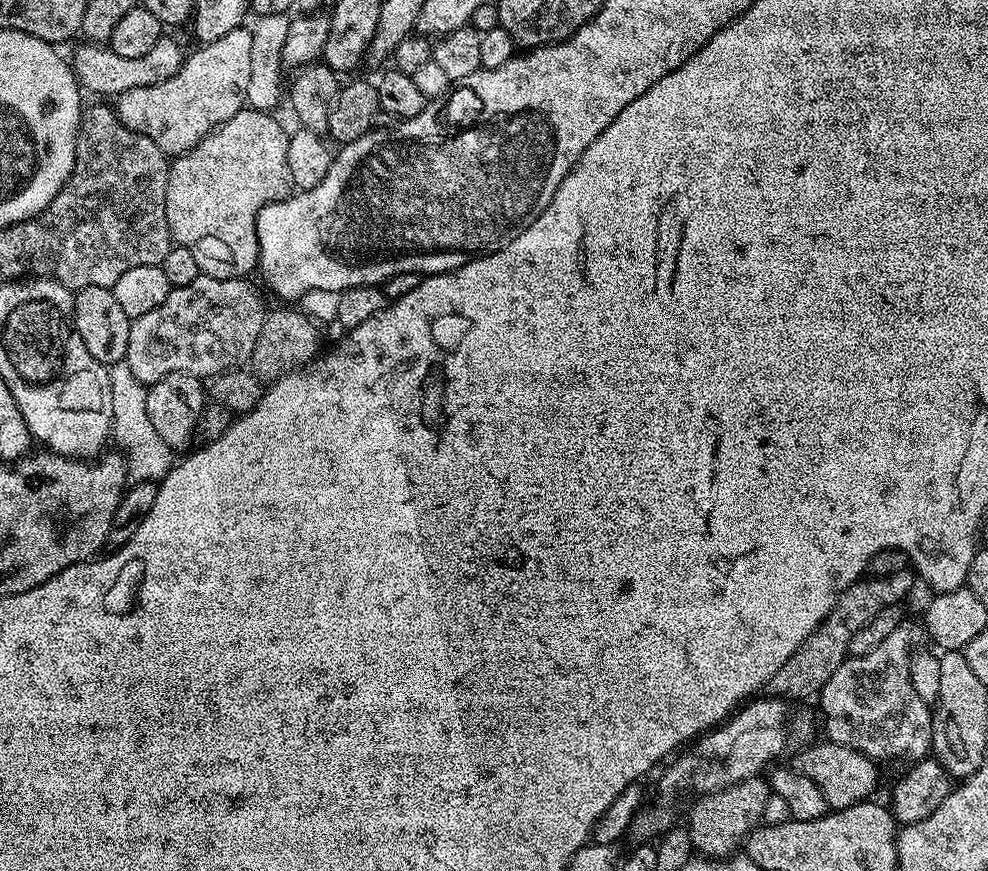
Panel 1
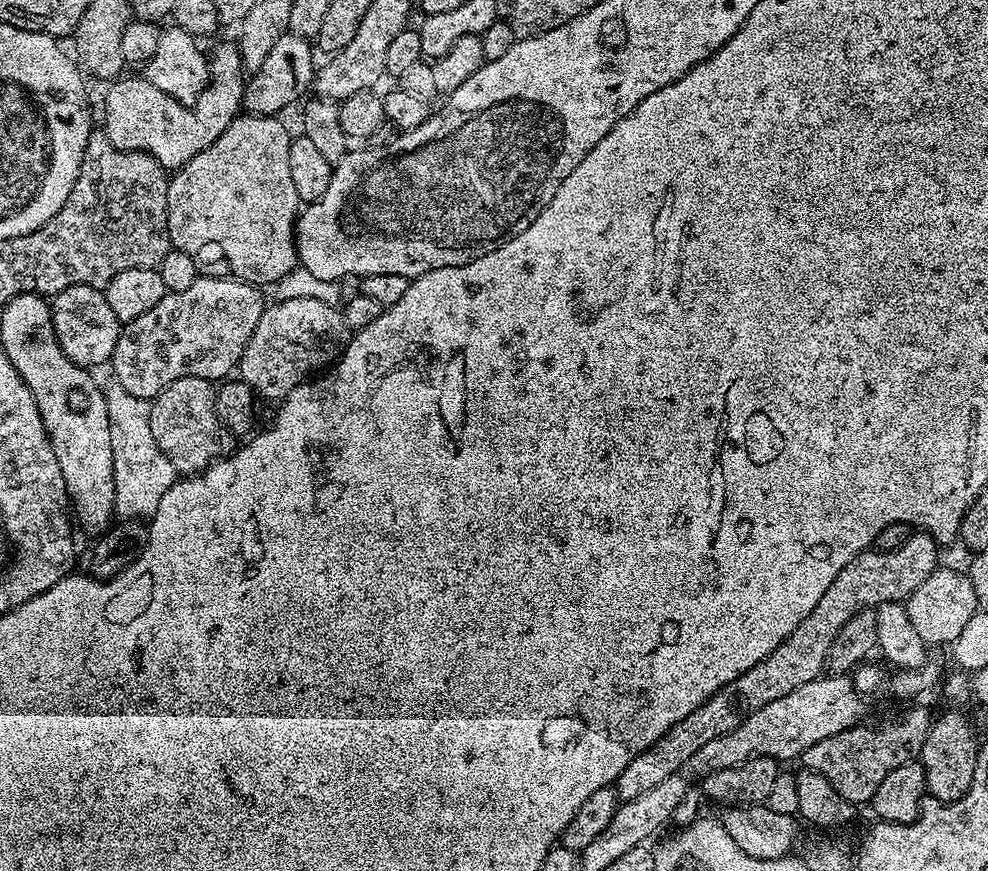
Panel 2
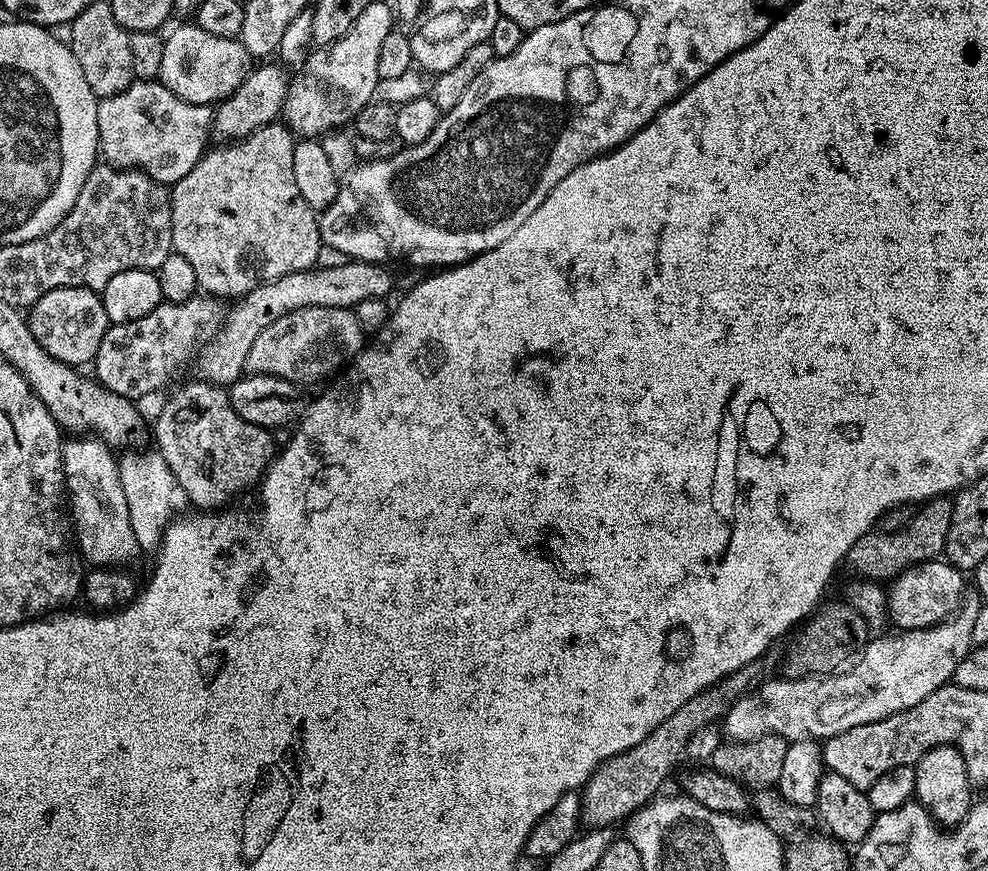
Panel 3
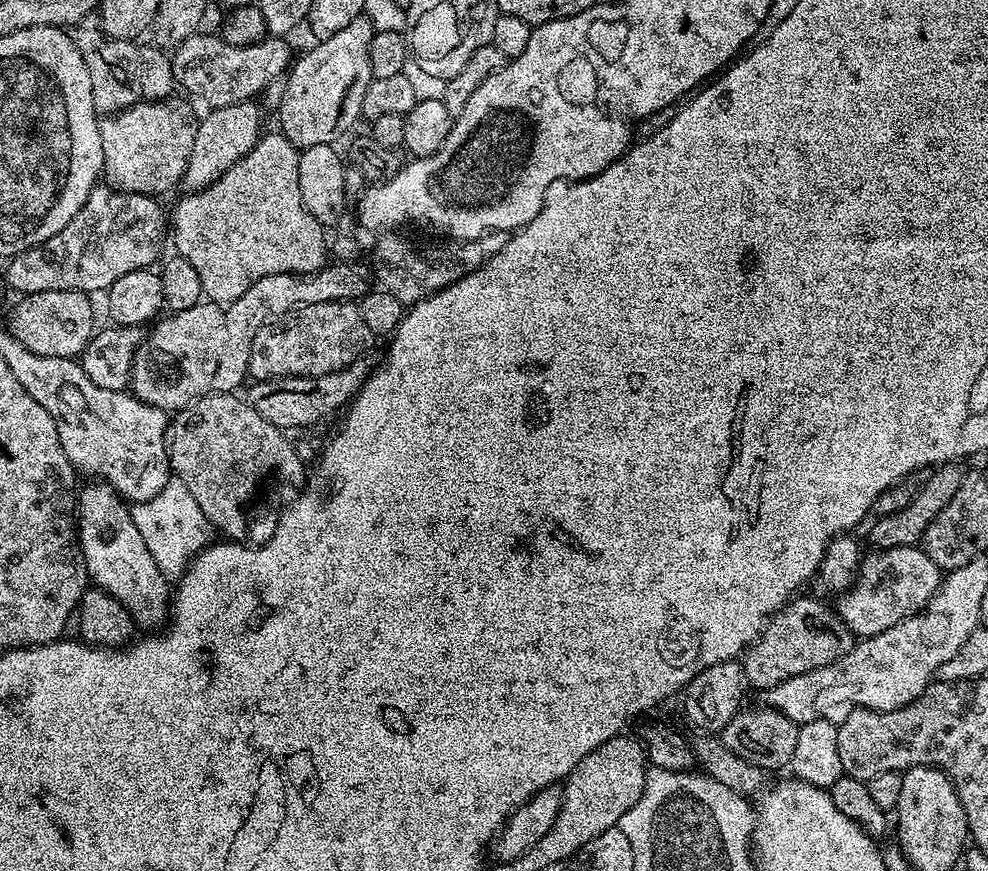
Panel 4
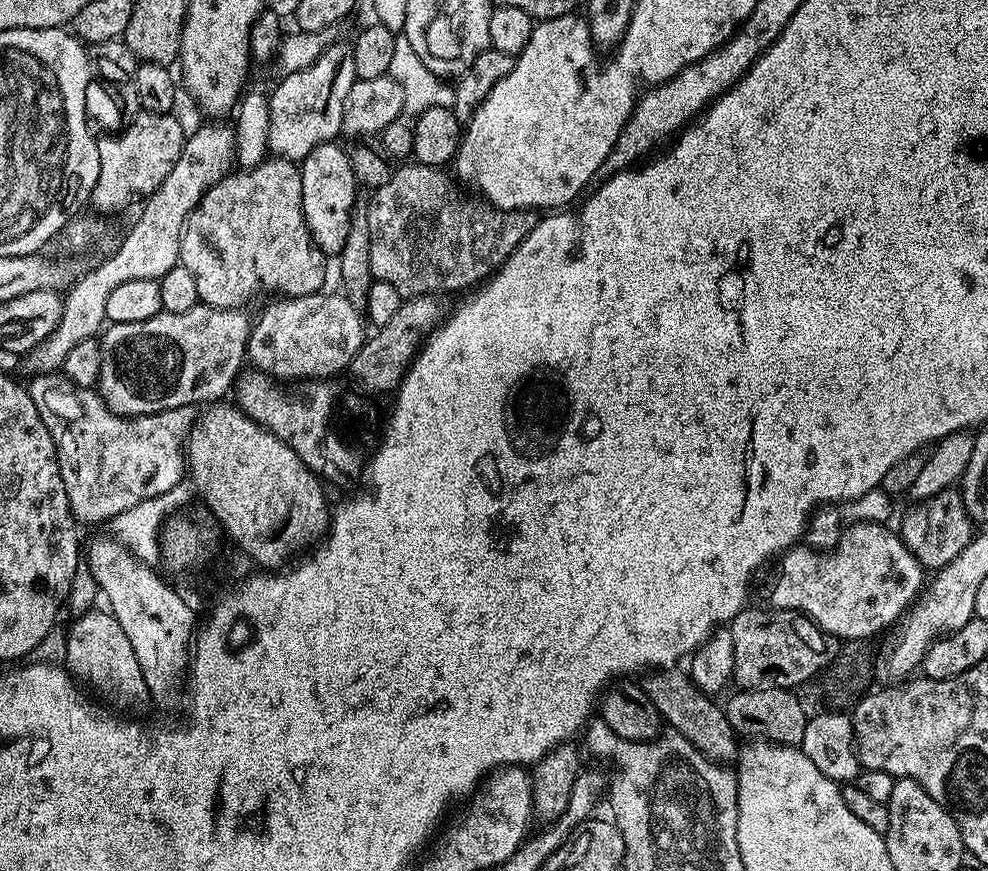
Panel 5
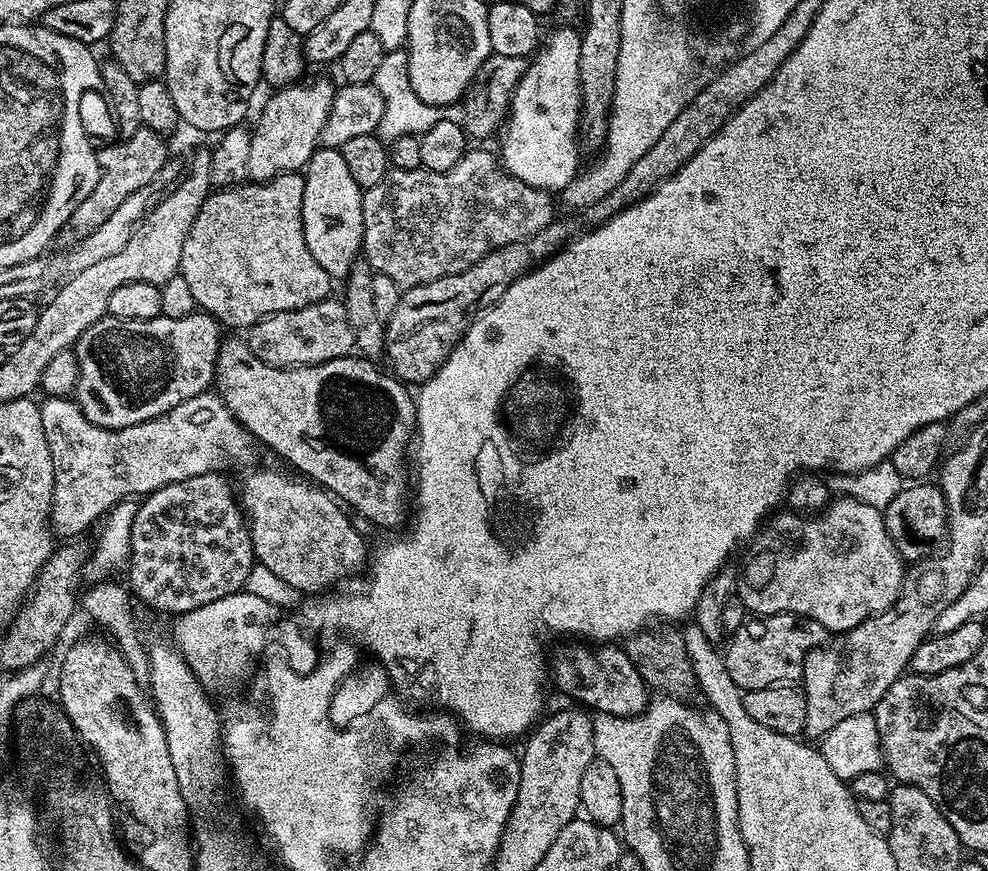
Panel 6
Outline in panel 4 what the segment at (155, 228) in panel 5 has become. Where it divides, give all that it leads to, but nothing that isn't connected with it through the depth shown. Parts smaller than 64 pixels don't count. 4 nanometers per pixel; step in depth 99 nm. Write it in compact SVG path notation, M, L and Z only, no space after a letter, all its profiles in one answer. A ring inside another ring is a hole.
M255 99L243 100L230 106L222 106L205 111L199 117L194 134L194 146L190 149L190 160L186 162L183 187L188 192L200 192L206 186L213 184L230 166L234 166L250 151L260 139L260 116L262 108Z

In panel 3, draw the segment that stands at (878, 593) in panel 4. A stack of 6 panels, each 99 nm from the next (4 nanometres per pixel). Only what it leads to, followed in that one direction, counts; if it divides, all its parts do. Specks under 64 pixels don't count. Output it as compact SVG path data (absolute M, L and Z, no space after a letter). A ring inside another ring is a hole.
M943 558L913 564L887 585L888 620L900 630L929 628L949 619L966 595L965 573Z

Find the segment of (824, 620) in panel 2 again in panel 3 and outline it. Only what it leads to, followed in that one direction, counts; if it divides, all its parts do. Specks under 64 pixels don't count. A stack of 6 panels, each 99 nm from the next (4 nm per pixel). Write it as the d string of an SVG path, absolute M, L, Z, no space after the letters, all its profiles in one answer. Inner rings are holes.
M951 499L929 500L913 515L908 527L900 528L897 532L873 530L858 538L858 542L854 542L854 546L848 551L847 567L852 567L857 572L857 577L875 582L888 582L913 564L925 564L928 560L937 559L944 551L944 539L950 530L951 517ZM751 667L739 668L734 674L720 680L705 692L698 693L686 706L681 706L662 722L638 746L610 758L604 764L599 764L596 773L592 775L582 789L582 803L580 806L581 821L589 829L612 828L616 823L627 821L649 800L661 791L660 788L668 780L668 775L682 760L687 750L690 738L700 729L707 729L715 725L727 712L728 707L736 703L753 687ZM660 788L660 789L659 789Z

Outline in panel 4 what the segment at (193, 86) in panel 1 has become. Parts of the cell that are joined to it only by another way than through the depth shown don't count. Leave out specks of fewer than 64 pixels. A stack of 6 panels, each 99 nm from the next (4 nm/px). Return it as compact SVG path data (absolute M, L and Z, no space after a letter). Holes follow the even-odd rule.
M176 99L140 100L116 115L105 115L100 120L104 159L102 176L107 187L117 192L160 198L163 192L183 181L190 149L194 146L198 112L187 104L187 99Z

